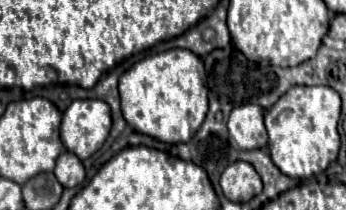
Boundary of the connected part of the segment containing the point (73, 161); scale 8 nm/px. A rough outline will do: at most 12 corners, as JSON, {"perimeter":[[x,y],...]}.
{"perimeter":[[72,153],[58,157],[54,175],[64,189],[78,187],[86,177]]}

